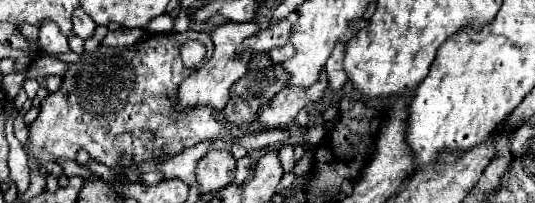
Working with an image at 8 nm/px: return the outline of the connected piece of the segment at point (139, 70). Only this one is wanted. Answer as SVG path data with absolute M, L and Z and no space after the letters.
M163 32L163 34L153 34L145 36L131 48L109 48L109 46L97 46L95 52L83 52L81 60L75 64L69 64L61 88L57 92L51 92L47 98L41 100L41 112L37 120L29 128L29 142L27 148L37 156L37 160L53 160L53 158L75 158L77 150L85 148L89 156L107 168L117 168L117 166L127 166L127 164L139 164L147 160L169 160L177 156L181 150L195 146L203 140L221 140L229 138L233 143L240 143L247 151L260 149L265 146L284 143L290 133L287 129L263 129L257 130L242 138L235 138L229 134L225 124L221 124L211 112L211 108L189 108L185 116L177 116L173 112L173 100L177 100L177 86L185 76L189 76L195 68L187 68L181 62L179 48L187 40L199 40L207 46L205 58L211 56L213 52L213 42L209 34L205 32Z

